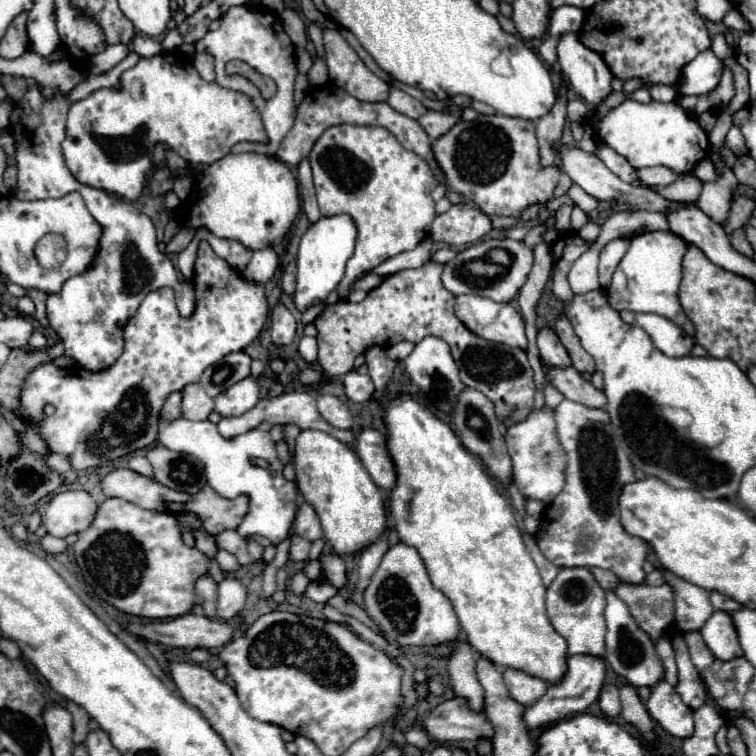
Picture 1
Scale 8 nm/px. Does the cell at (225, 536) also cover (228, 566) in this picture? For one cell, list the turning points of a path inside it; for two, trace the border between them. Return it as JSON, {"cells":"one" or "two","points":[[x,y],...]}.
{"cells":"two","points":[[219,548],[225,549],[226,551],[232,553],[232,555],[236,557],[237,562],[241,566]]}

